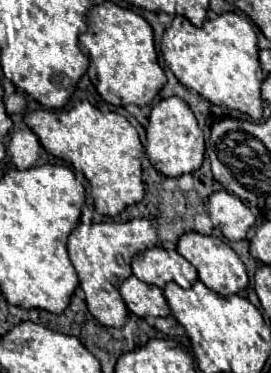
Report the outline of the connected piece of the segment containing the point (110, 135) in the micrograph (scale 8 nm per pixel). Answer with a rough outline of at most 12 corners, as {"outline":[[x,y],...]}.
{"outline":[[88,101],[24,123],[82,171],[98,213],[142,201],[142,143]]}

